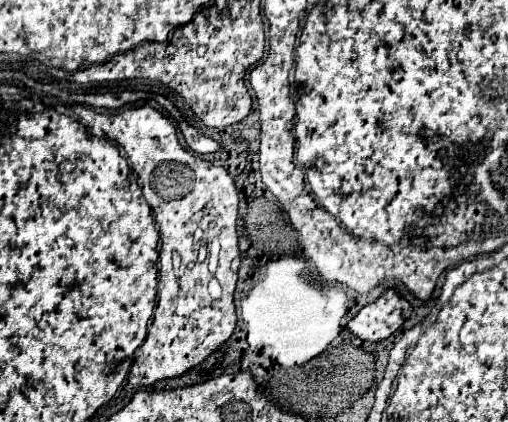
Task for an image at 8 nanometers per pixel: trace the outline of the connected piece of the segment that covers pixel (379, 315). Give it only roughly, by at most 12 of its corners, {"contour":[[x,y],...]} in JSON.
{"contour":[[387,290],[347,326],[361,340],[381,342],[413,308]]}

